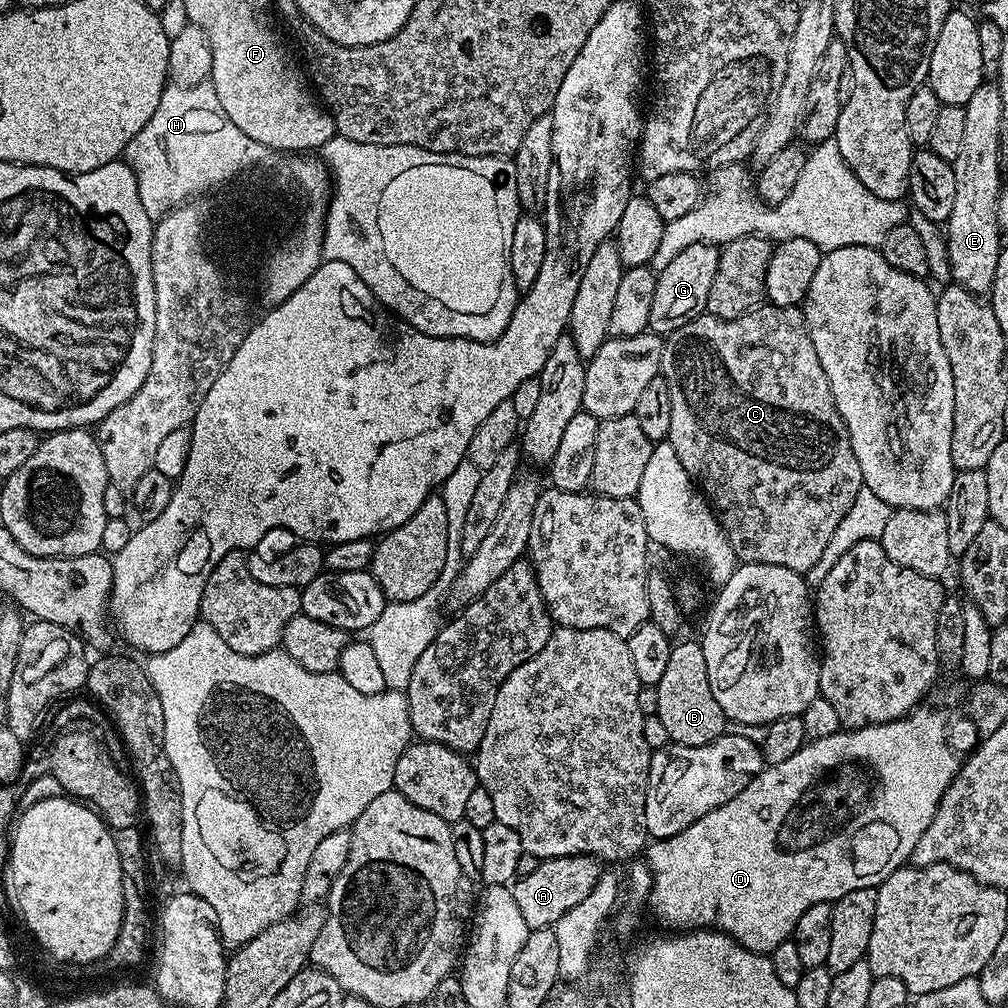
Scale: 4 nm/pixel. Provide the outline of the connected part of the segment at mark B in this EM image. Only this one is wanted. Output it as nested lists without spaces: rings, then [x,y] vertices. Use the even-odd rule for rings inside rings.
[[[696,638],[683,640],[673,643],[666,674],[662,674],[654,686],[658,694],[658,710],[655,715],[662,718],[662,726],[666,726],[666,734],[671,743],[702,746],[725,735],[726,717],[710,688],[701,641]]]

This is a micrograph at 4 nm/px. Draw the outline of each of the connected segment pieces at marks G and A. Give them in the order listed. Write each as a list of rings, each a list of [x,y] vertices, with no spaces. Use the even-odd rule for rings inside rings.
[[[709,242],[691,244],[658,273],[654,286],[654,306],[650,306],[649,329],[657,334],[667,334],[686,326],[694,318],[705,315],[710,298],[710,285],[714,282],[714,273],[718,271],[720,248]]]
[[[563,856],[542,860],[538,870],[519,877],[511,885],[511,890],[518,911],[522,913],[522,918],[526,918],[528,929],[553,927],[562,914],[578,906],[578,902],[582,902],[582,898],[594,890],[594,882],[598,882],[601,871],[601,861],[593,856]]]

